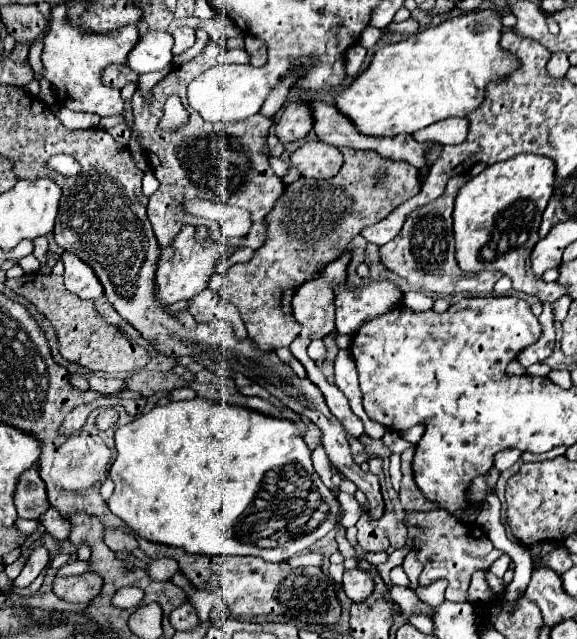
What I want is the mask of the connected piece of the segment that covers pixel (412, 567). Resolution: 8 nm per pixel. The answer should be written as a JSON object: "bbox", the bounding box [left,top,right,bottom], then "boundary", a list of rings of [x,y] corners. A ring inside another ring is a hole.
{"bbox":[403,548,423,590],"boundary":[[[413,548],[413,550],[405,556],[403,568],[405,568],[405,574],[409,576],[409,582],[411,582],[409,588],[415,590],[415,588],[417,588],[417,578],[419,578],[419,574],[421,574],[421,570],[423,570],[423,566],[419,564],[419,558],[417,558],[417,548]]]}

